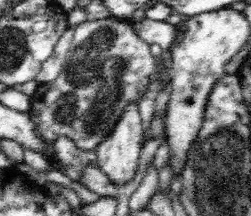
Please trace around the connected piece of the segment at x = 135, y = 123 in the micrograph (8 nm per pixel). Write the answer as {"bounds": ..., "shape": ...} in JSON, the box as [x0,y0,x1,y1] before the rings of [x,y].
{"bounds":[95,100,142,185],"shape":[[[130,100],[123,109],[112,131],[95,147],[97,164],[110,178],[112,183],[124,185],[135,176],[138,158],[142,147],[142,120],[140,118],[140,101]]]}

